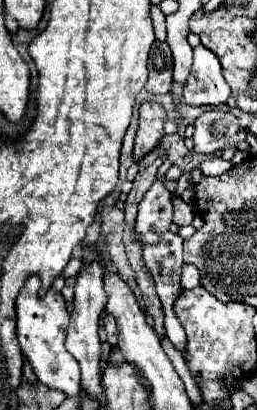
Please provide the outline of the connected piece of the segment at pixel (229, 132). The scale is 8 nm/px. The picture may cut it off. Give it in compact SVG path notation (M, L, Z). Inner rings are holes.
M206 110L194 122L194 152L214 154L236 142L236 132L240 130L238 120L230 112Z

